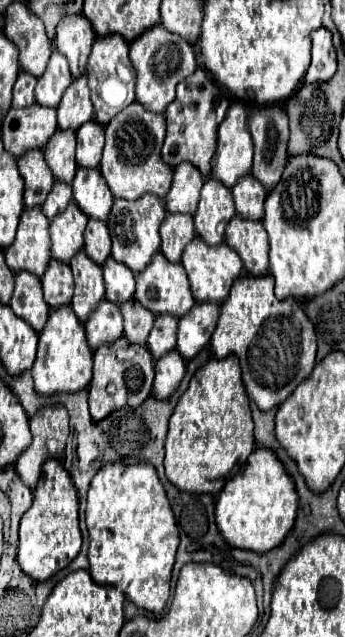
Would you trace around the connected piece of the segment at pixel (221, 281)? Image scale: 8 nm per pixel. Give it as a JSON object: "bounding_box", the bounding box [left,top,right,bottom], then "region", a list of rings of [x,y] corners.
{"bounding_box":[181,235,243,303],"region":[[[199,235],[185,247],[181,263],[183,263],[185,271],[187,271],[187,277],[189,277],[189,283],[191,283],[191,291],[193,291],[193,297],[197,301],[217,301],[217,303],[225,301],[233,281],[243,271],[243,261],[241,261],[241,257],[237,255],[235,249],[229,249],[227,243],[207,245]]]}

